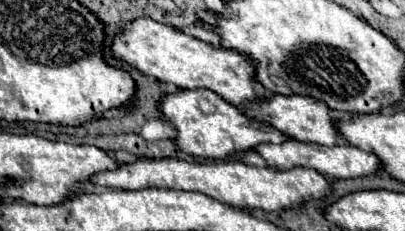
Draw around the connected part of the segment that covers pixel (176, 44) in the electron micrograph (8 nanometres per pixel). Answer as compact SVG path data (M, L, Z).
M136 18L130 28L122 26L112 38L112 56L130 64L146 76L154 76L158 82L174 84L180 90L212 90L234 106L246 106L260 96L254 92L254 64L232 50L216 48L192 36L186 36L172 26L156 22L152 18Z

